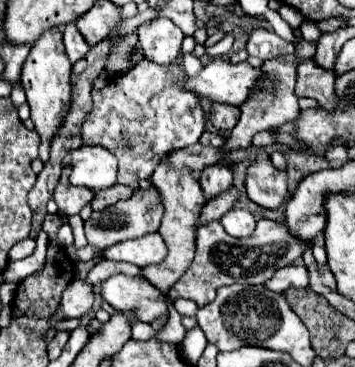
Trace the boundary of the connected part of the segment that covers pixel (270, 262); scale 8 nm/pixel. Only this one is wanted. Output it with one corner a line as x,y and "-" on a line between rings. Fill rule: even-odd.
260,219
256,223
256,229
252,237
248,239
236,239
230,237
220,221
210,221
208,225
200,225
196,231
196,241
198,241
198,251
196,259
188,267
188,271
174,283
174,287
168,291
168,297
178,299
192,299
198,307
204,307
214,301
216,289
232,283
242,283
242,285
262,285
266,283
276,267
286,267
292,265
302,251
306,249
306,243
294,239
288,229
278,223
278,221
268,221

